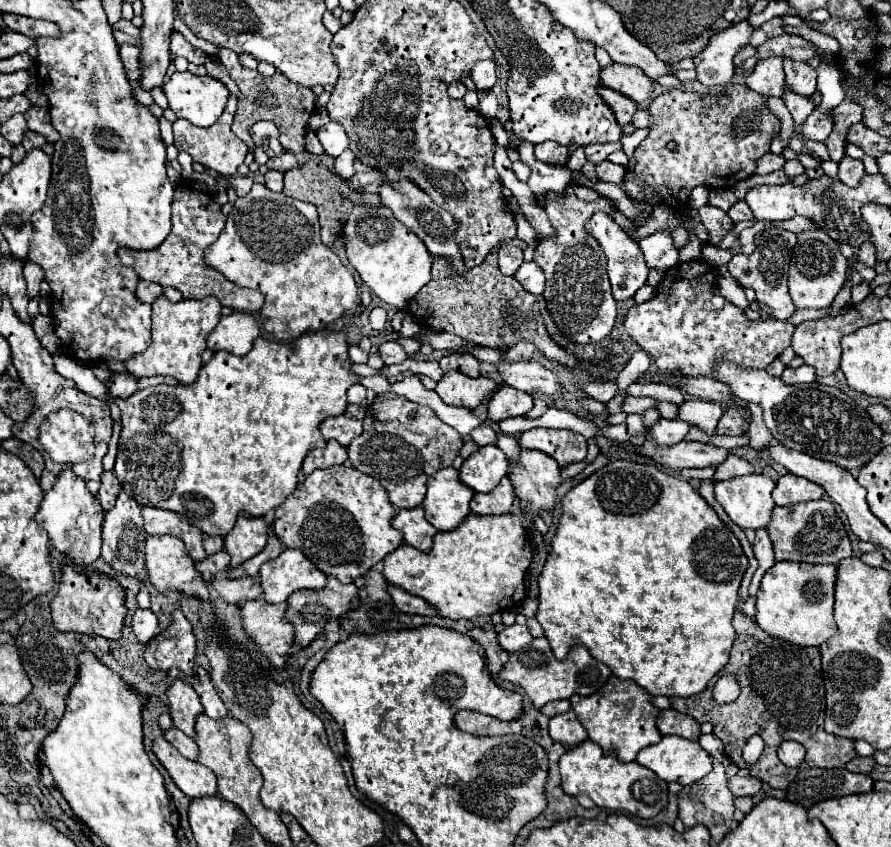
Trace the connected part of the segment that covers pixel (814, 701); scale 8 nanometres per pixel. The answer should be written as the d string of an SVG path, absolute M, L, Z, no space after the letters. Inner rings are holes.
M736 610L734 620L736 640L730 652L728 664L714 676L718 680L722 674L736 674L740 680L740 696L732 704L718 704L712 698L712 688L716 682L710 682L706 690L688 698L670 698L672 708L678 712L690 714L698 722L714 724L714 736L724 742L726 756L740 768L748 768L752 776L770 784L772 788L782 788L798 776L798 772L808 768L842 768L848 760L856 756L852 748L852 740L828 734L824 730L824 678L820 666L820 650L818 648L800 648L790 642L772 638L764 634L758 624L746 618L740 610ZM758 734L766 748L756 764L748 764L742 758L742 748L750 736ZM782 740L796 740L806 748L806 758L798 768L788 768L780 762L776 748Z

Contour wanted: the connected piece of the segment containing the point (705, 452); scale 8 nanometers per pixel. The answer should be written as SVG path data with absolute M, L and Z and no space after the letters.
M646 442L638 454L660 462L664 468L682 470L682 468L704 468L704 466L718 466L728 458L726 448L718 448L714 444L702 442L680 442L670 448L660 448L654 442Z

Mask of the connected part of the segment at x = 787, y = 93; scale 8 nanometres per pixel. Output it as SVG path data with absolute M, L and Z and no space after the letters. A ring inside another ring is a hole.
M790 88L784 90L782 100L784 100L786 108L790 110L790 114L792 114L797 128L802 126L802 122L805 122L808 114L814 110L814 102L812 102L810 98L804 98L804 96L800 96L800 94L794 94Z

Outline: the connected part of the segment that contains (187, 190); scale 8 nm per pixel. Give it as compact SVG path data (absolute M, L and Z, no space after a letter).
M180 184L176 186L176 192L174 192L172 230L166 236L166 240L154 250L120 248L118 258L124 266L134 268L142 280L158 282L162 286L172 286L180 290L186 300L202 300L202 298L214 296L222 302L222 306L230 306L234 310L244 310L244 312L260 310L264 302L262 294L250 288L236 286L234 282L226 280L218 270L214 270L204 260L206 246L212 244L220 236L224 222L226 222L226 214L222 212L220 204L214 200L212 194L196 190L192 184Z

